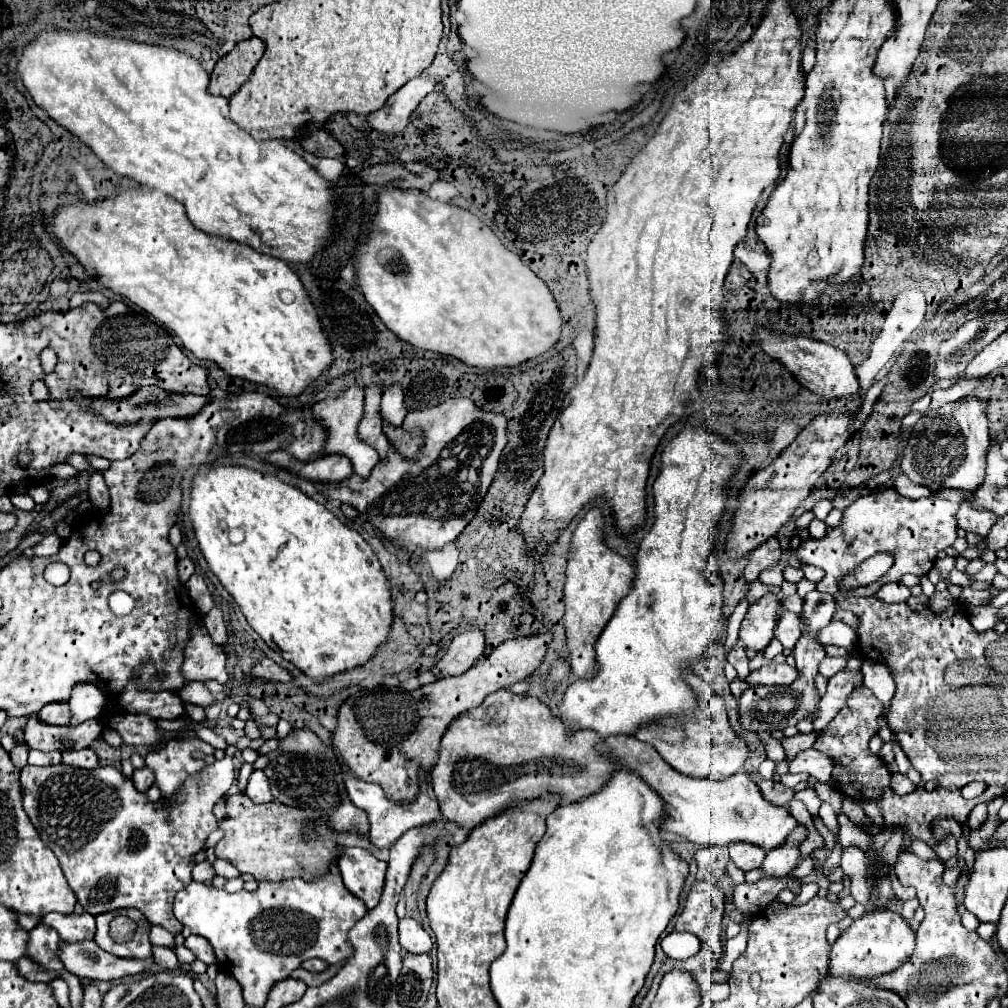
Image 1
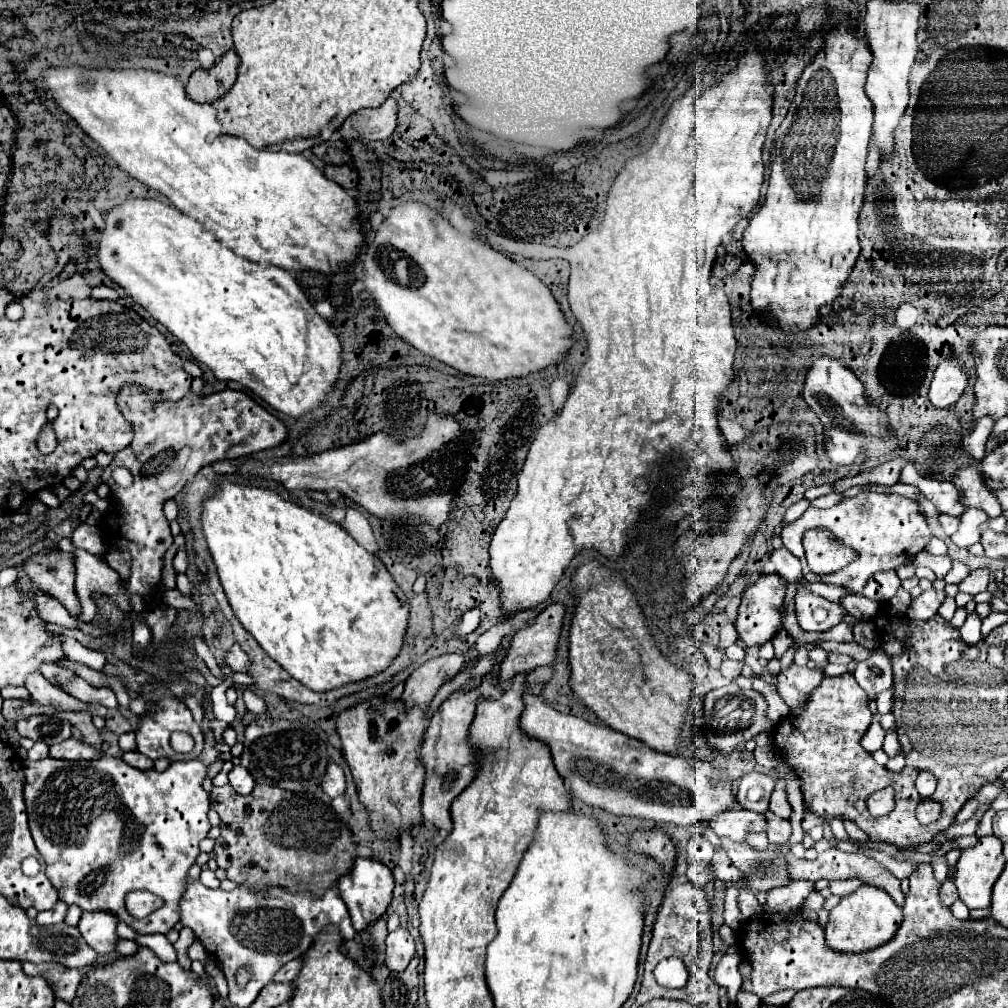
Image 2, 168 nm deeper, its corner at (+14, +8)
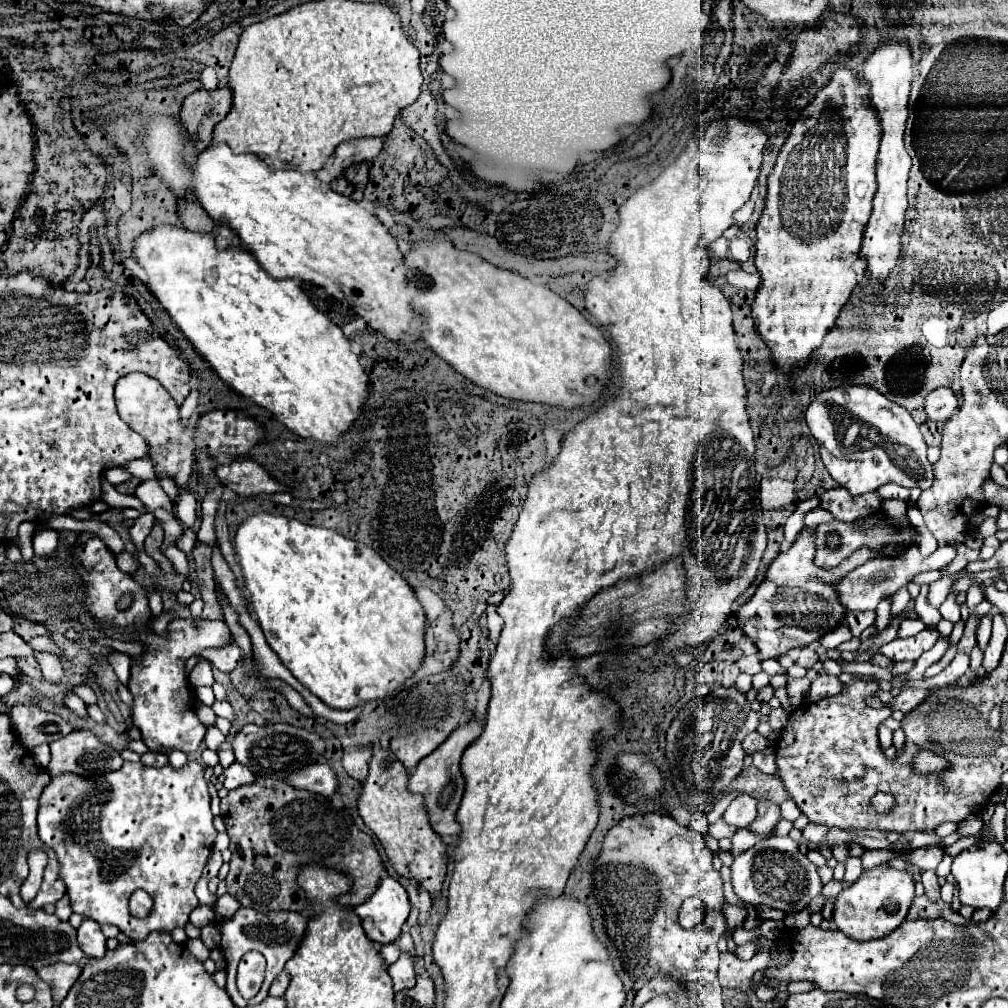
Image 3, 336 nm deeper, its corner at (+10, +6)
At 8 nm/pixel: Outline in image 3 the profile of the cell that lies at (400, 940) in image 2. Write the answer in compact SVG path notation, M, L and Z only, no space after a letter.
M401 953L399 961L389 965L389 975L393 977L395 983L395 991L403 991L403 989L411 989L415 987L415 971L413 971L413 959L407 953Z

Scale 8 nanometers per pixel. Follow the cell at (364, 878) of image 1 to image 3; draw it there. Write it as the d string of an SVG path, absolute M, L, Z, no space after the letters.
M385 877L369 901L355 907L367 937L379 945L387 945L399 939L409 911L411 905L407 891L393 877Z

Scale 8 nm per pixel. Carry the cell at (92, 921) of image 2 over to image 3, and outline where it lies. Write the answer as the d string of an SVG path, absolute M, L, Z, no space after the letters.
M85 919L81 923L81 927L77 929L77 941L79 941L81 951L87 957L101 957L107 951L105 949L105 935L101 933L99 925L91 919Z

